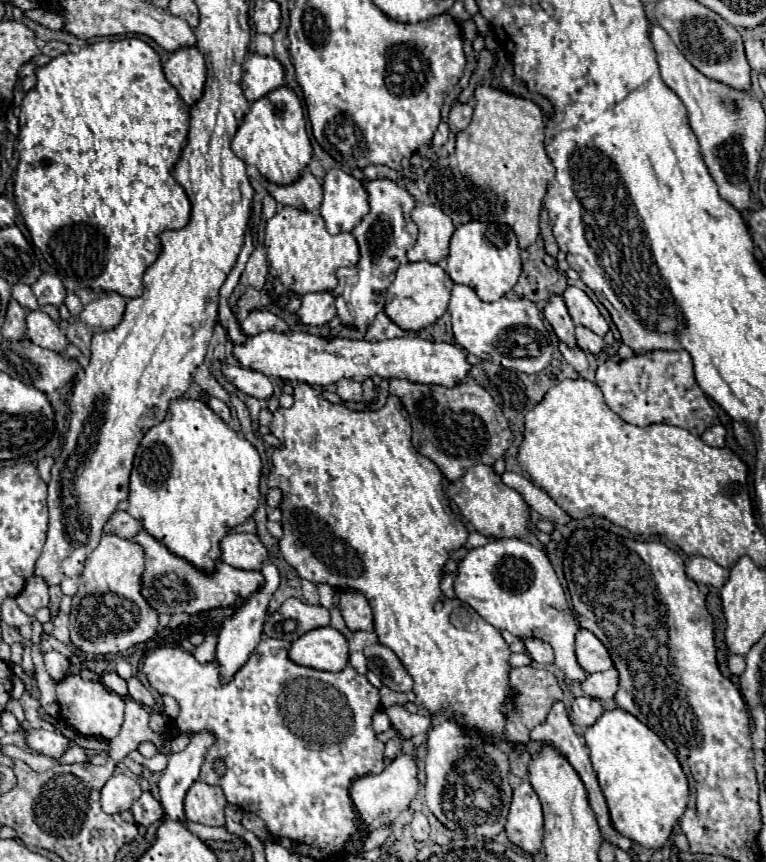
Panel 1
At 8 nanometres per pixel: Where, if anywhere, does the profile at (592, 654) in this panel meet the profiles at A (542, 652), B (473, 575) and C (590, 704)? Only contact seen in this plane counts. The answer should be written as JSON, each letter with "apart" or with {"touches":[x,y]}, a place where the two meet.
{"A":"apart","B":{"touches":[575,654]},"C":"apart"}

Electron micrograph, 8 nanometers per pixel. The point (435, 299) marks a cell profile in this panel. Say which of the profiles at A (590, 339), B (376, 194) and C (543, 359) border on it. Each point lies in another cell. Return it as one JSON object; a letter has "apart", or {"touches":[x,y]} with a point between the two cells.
{"A":"apart","B":{"touches":[391,283]},"C":{"touches":[449,298]}}

